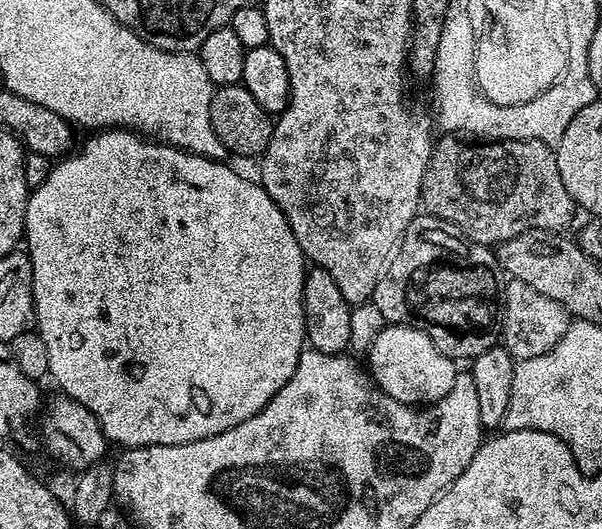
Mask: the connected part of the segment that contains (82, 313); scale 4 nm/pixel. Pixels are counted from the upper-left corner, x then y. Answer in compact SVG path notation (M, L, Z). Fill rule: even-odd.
M102 128L88 135L90 138L81 146L81 154L76 152L62 157L54 165L51 176L43 185L36 187L29 195L27 204L27 220L25 221L24 245L31 260L33 269L33 299L35 300L35 312L37 313L36 333L40 334L43 344L47 344L47 356L49 357L49 374L51 378L61 385L60 393L66 398L73 398L83 408L87 408L99 420L101 431L105 433L106 439L113 442L117 448L136 448L139 446L181 446L185 442L194 442L210 438L216 434L227 432L243 420L258 414L264 406L291 380L291 376L296 372L299 364L301 351L306 349L305 340L305 317L303 316L303 284L305 283L305 271L307 269L307 259L305 253L299 248L299 240L295 240L295 232L291 232L291 224L287 224L287 216L279 212L279 204L267 196L260 184L256 181L248 182L241 174L236 174L229 166L224 166L224 161L215 158L204 158L198 154L190 154L188 150L179 150L176 146L162 144L157 140L150 140L140 133L128 128Z

